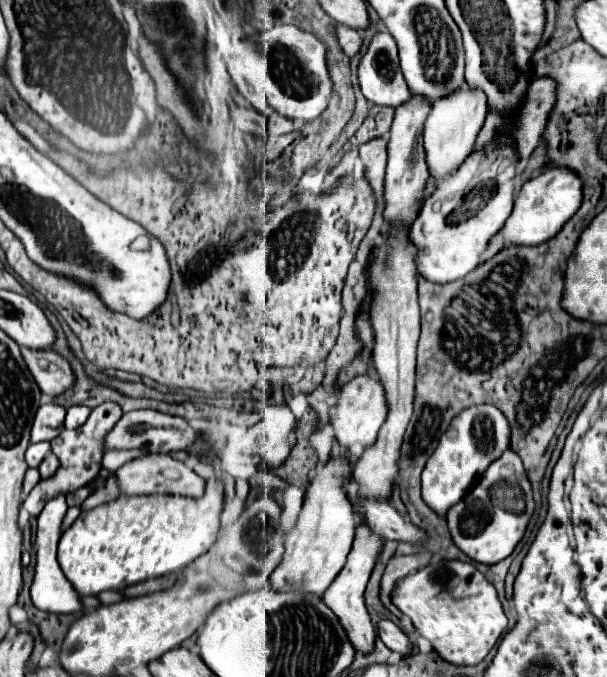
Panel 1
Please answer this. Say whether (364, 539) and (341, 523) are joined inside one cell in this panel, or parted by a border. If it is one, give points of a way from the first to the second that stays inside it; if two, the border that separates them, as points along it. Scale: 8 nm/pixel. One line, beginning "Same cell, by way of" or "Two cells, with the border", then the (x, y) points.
Two cells, with the border (323, 595), (346, 564), (346, 559), (351, 551), (356, 534), (357, 514)

